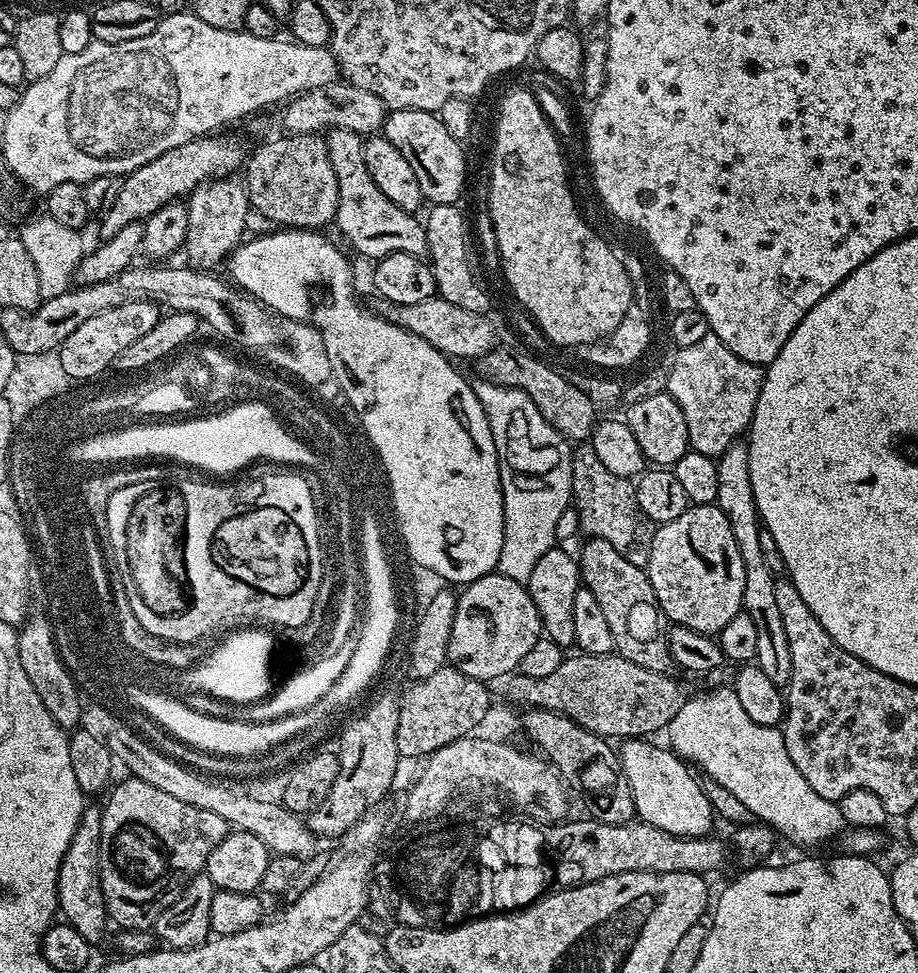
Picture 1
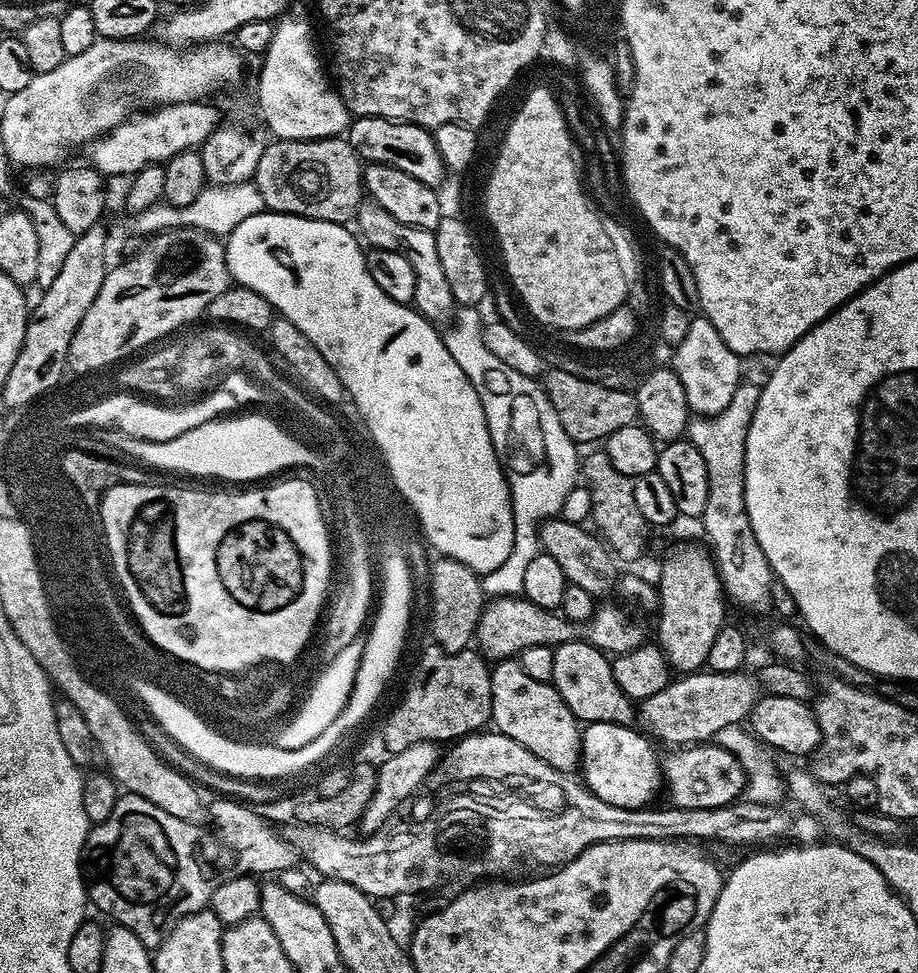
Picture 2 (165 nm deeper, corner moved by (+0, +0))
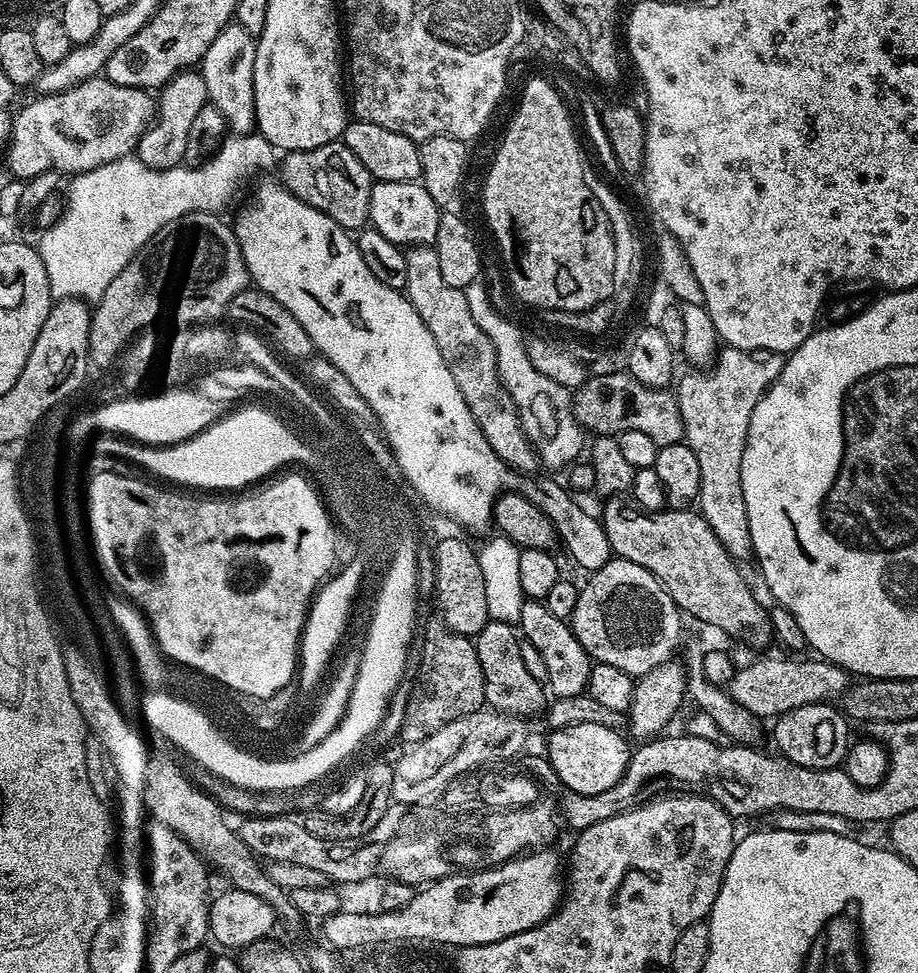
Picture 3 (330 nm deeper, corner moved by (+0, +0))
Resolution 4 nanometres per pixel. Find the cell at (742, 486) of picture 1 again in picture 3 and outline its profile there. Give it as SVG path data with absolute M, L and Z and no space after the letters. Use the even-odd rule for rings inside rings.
M724 346L717 351L711 367L688 370L692 372L681 378L680 385L678 380L674 388L684 419L684 440L698 454L698 466L702 469L699 515L718 534L718 542L726 546L733 558L753 555L746 498L742 494L742 462L750 418L754 406L760 404L773 382L783 374L785 359L782 352L747 352Z

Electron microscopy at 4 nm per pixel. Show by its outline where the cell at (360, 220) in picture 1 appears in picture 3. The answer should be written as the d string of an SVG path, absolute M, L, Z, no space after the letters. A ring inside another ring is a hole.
M412 246L407 249L407 254L410 266L407 298L422 322L426 322L430 334L434 334L434 342L438 342L438 350L442 350L454 374L454 382L458 382L462 398L466 398L466 406L470 406L470 412L480 423L486 442L490 442L490 446L508 466L523 474L535 473L536 464L538 468L537 449L528 445L528 436L520 421L522 413L500 380L494 342L486 336L486 330L478 326L474 314L470 314L467 291L463 288L451 288L446 282L435 247Z

